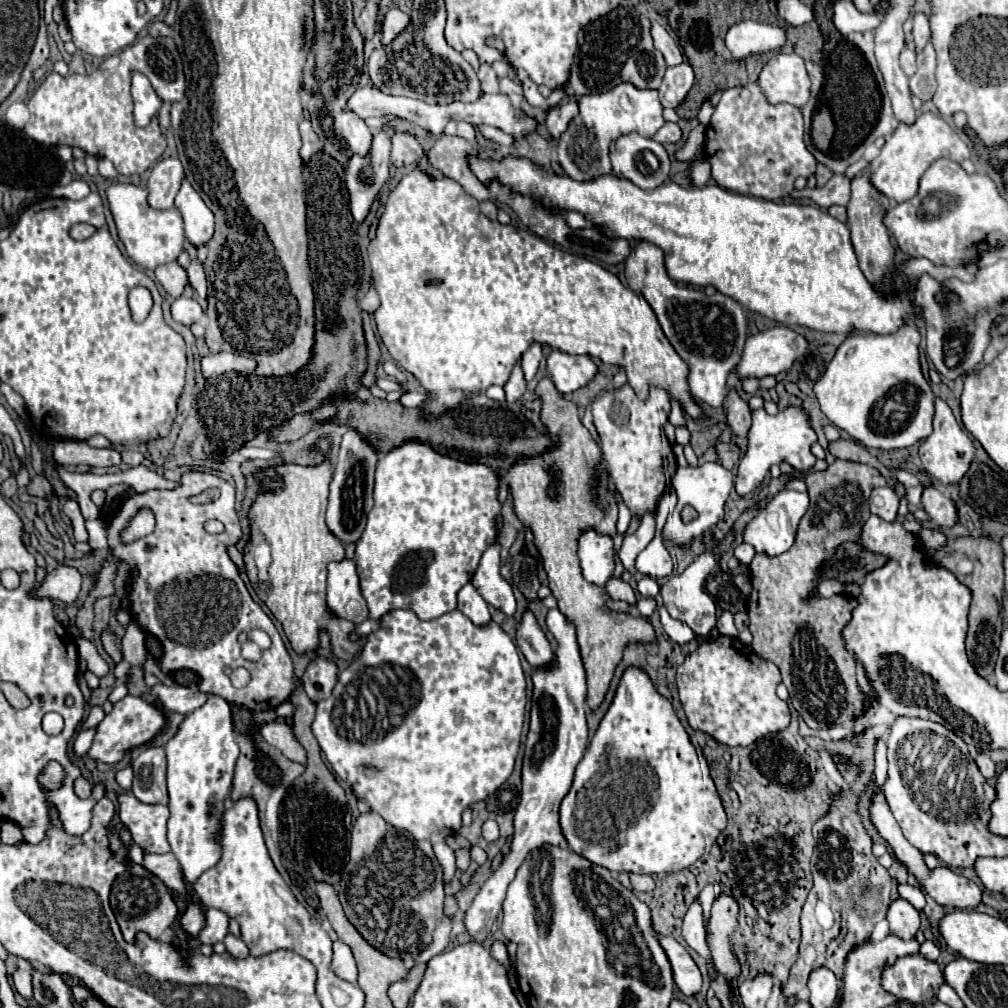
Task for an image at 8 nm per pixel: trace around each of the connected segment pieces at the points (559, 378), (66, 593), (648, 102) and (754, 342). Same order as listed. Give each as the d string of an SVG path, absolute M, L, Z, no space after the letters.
M552 350L546 362L552 380L562 394L570 394L586 386L598 374L598 366L590 360L590 356L572 356Z
M60 564L52 574L44 578L38 592L40 596L48 596L52 600L72 604L78 598L80 584L82 584L82 574L74 566Z
M622 82L618 84L616 88L612 88L612 92L602 92L602 94L584 94L578 98L578 106L580 106L580 112L578 116L574 116L568 124L568 130L560 136L558 140L558 162L562 166L562 170L574 178L574 180L580 180L580 182L588 182L588 180L594 180L602 174L612 174L612 168L610 168L610 158L608 158L608 148L612 142L616 142L620 136L626 136L626 134L640 134L644 138L654 138L654 134L664 126L664 118L662 118L662 104L658 100L658 90L640 90L636 88L634 84L630 82Z
M774 326L746 340L744 354L736 370L742 378L776 376L788 370L798 358L806 356L806 352L808 340L802 334L788 326Z

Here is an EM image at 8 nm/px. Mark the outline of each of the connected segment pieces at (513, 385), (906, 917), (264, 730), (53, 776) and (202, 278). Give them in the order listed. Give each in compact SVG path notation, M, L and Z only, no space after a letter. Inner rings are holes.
M514 366L508 382L504 384L504 390L506 390L506 400L508 402L516 402L524 390L526 390L526 380L524 380L524 374L520 370L520 366Z
M896 898L890 902L886 920L890 924L890 932L900 938L914 938L920 928L918 910L904 898Z
M270 722L260 728L260 736L266 740L272 750L281 753L292 762L306 764L306 750L298 742L292 726L286 722Z
M52 762L52 764L44 770L44 774L40 776L40 782L42 782L42 786L46 786L46 788L58 788L60 782L62 782L62 776L64 776L64 772L62 772L60 764Z
M192 258L190 260L188 276L190 276L190 286L196 290L198 298L200 300L206 300L206 274L204 274L204 268L198 262L198 258Z

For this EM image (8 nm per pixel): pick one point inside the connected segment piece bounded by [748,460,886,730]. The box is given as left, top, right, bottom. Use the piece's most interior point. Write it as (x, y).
(803, 640)

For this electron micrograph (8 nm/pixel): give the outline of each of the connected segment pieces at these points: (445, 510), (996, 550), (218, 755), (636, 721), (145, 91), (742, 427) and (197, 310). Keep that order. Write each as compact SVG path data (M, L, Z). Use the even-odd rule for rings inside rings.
M410 438L384 454L376 468L374 506L368 512L366 528L356 542L356 566L362 596L368 602L370 618L378 620L390 610L412 610L420 620L432 620L456 608L458 590L470 582L480 556L496 544L496 520L502 510L498 500L500 478L486 464L466 464L438 454L432 444Z
M962 536L956 538L954 542L946 544L944 548L936 550L932 556L932 562L946 566L962 584L968 584L972 590L972 606L970 606L970 628L966 636L966 652L968 658L972 660L974 668L982 674L992 678L994 674L994 664L998 658L998 646L1000 646L1000 636L1002 636L1002 626L1004 626L1004 610L1002 610L1002 598L1004 598L1004 552L1002 544L994 536ZM972 558L972 572L964 574L960 572L960 562Z
M208 696L198 710L184 716L176 734L166 744L170 796L168 842L188 882L194 882L222 856L220 832L226 810L224 802L230 800L234 766L238 760L238 744L234 736L230 704L220 696Z
M628 666L618 682L614 700L606 710L590 746L586 748L574 776L574 784L560 806L562 832L570 850L610 872L670 874L692 866L728 824L724 804L710 778L702 748L696 748L672 704L664 698L652 678L638 666Z
M134 72L132 76L132 98L134 98L134 122L136 126L148 126L150 120L160 112L162 108L162 100L156 94L156 90L152 88L150 80L140 74Z
M730 390L726 398L726 412L728 412L728 424L734 436L746 436L752 424L748 400L744 400L736 390Z
M180 296L174 300L172 304L172 318L184 326L192 326L194 322L198 322L204 316L200 304L194 298L186 298Z

